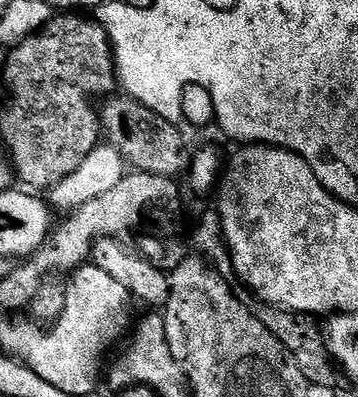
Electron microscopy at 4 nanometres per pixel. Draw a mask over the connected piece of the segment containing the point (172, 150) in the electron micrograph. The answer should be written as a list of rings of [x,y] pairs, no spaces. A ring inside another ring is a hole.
[[[107,97],[100,106],[100,130],[105,141],[114,146],[135,171],[170,178],[178,176],[181,170],[183,173],[192,161],[192,154],[186,151],[186,138],[170,123],[173,121],[154,113],[132,97],[118,97]]]

